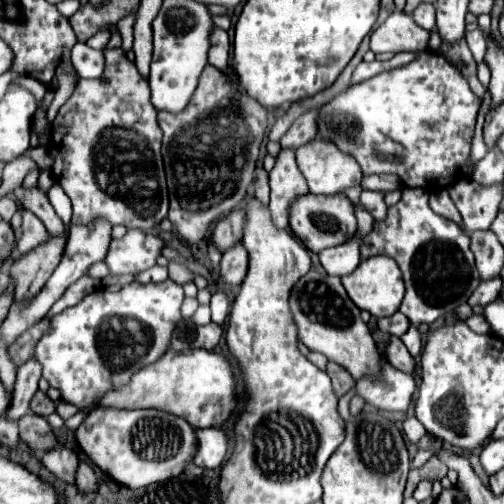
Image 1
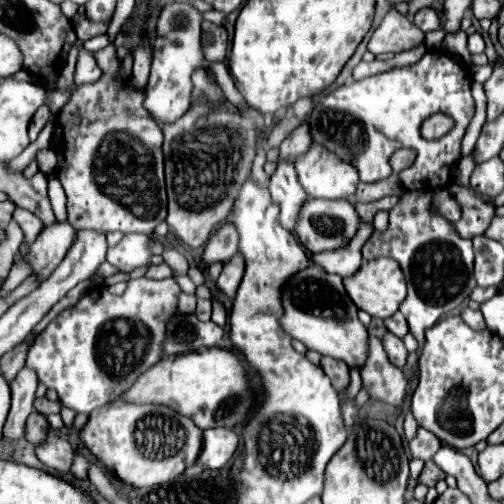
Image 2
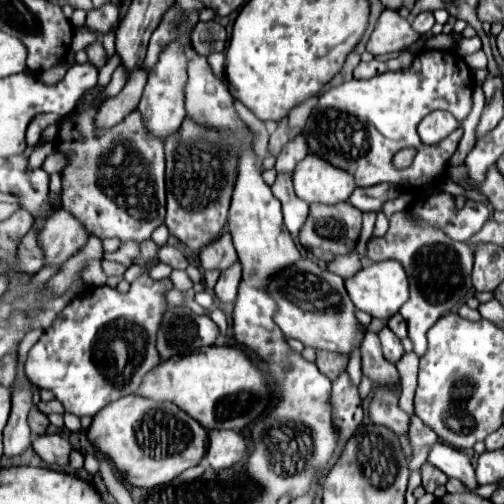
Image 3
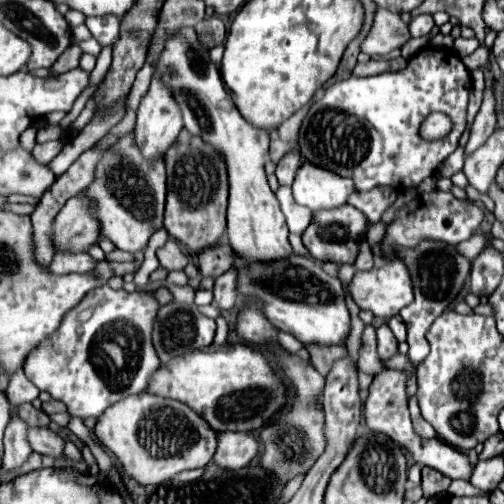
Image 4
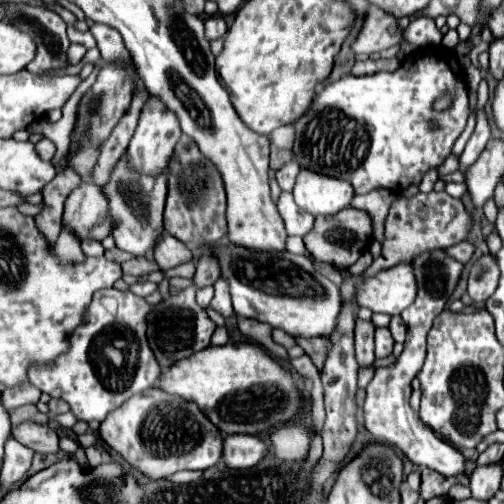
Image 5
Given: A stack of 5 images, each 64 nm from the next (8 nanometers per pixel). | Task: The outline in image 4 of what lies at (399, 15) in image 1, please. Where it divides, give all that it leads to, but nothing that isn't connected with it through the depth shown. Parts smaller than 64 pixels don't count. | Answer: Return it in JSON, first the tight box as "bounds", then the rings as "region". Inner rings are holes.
{"bounds":[360,8,410,54],"region":[[[376,8],[374,24],[360,44],[360,52],[364,54],[388,54],[394,48],[400,48],[410,38],[408,26],[400,20],[398,14],[388,12],[384,8]]]}

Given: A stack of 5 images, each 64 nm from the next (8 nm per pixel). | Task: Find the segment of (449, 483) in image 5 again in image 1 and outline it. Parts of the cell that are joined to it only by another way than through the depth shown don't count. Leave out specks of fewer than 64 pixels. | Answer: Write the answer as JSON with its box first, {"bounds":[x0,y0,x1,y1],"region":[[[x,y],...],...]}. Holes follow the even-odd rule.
{"bounds":[412,456,448,482],"region":[[[432,456],[420,470],[412,470],[412,476],[416,482],[420,480],[428,480],[428,482],[436,482],[442,480],[446,476],[448,468],[444,464],[440,464],[440,460],[436,456]]]}

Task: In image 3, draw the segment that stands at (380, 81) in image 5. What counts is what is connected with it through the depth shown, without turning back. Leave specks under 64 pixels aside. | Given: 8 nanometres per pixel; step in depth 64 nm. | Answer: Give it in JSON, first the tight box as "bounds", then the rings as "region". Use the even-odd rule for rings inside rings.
{"bounds":[302,50,474,188],"region":[[[422,50],[420,54],[416,54],[412,66],[406,70],[384,72],[384,74],[378,74],[378,76],[368,78],[368,80],[352,78],[348,82],[342,82],[340,86],[326,90],[318,98],[316,106],[312,108],[312,114],[302,130],[302,136],[308,144],[310,154],[314,154],[314,156],[326,160],[328,164],[352,174],[360,188],[374,186],[380,182],[398,184],[398,186],[412,186],[412,188],[426,186],[426,184],[438,184],[444,176],[444,168],[446,168],[450,156],[458,148],[458,142],[462,138],[462,128],[456,128],[450,136],[446,136],[444,140],[440,140],[438,144],[432,144],[432,146],[426,146],[420,142],[416,128],[418,128],[420,120],[434,110],[448,110],[454,114],[454,118],[458,122],[462,122],[472,108],[472,82],[474,82],[472,70],[452,50]],[[404,148],[414,148],[416,156],[408,168],[400,170],[392,164],[392,158],[398,150],[404,150]]]}

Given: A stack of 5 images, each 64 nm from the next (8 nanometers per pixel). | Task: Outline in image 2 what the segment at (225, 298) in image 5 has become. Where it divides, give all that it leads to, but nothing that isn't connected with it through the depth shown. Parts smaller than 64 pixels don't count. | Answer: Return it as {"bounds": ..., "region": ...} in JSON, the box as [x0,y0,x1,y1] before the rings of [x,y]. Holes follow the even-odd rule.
{"bounds":[216,254,244,298],"region":[[[236,254],[236,256],[222,268],[220,278],[216,280],[218,290],[220,290],[224,296],[234,298],[234,296],[236,296],[236,290],[238,290],[238,286],[240,286],[242,274],[244,274],[244,260],[242,260],[240,254]]]}

